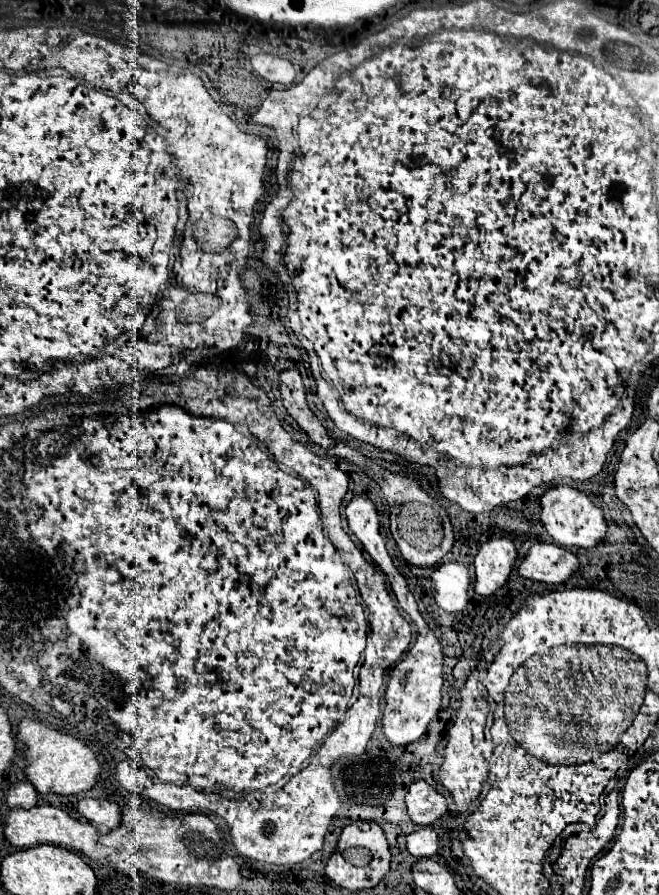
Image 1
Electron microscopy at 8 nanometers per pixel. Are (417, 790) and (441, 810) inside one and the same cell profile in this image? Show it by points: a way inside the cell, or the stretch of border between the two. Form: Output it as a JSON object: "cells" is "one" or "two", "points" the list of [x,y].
{"cells":"one","points":[[429,789]]}

